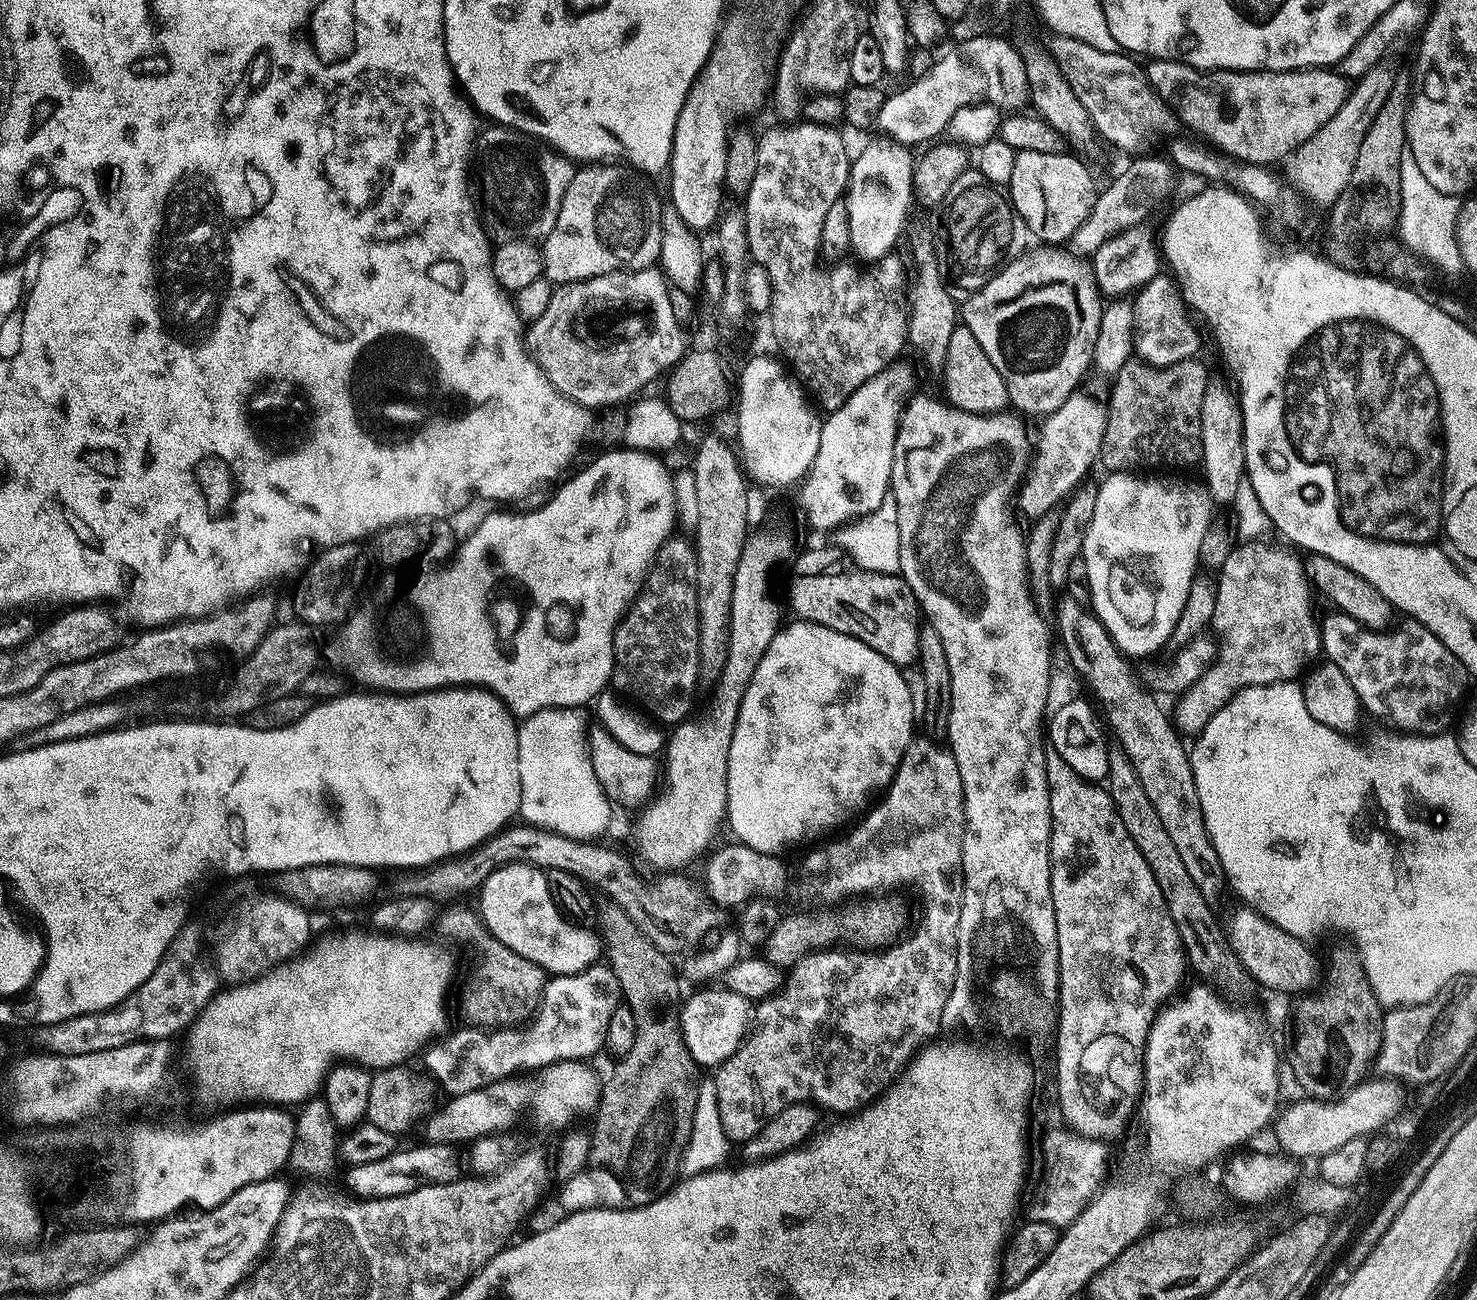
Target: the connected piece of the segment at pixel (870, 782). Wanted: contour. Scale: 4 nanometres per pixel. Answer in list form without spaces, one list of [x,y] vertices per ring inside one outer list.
[[[796,618],[793,621],[793,624],[785,623],[780,631],[774,634],[774,642],[766,646],[766,654],[762,654],[762,662],[758,662],[758,670],[754,670],[754,678],[750,678],[746,698],[742,698],[742,706],[738,710],[738,722],[734,726],[734,738],[730,742],[730,758],[728,759],[727,827],[732,827],[732,832],[736,835],[733,837],[739,843],[750,846],[750,850],[758,850],[762,854],[771,856],[780,856],[787,848],[792,848],[803,840],[812,840],[815,836],[838,827],[839,824],[847,825],[853,817],[863,813],[873,799],[872,792],[879,793],[892,783],[918,725],[910,686],[907,684],[905,673],[897,665],[882,658],[878,650],[866,646],[866,642],[850,634],[830,630],[821,624],[811,624],[809,620]]]

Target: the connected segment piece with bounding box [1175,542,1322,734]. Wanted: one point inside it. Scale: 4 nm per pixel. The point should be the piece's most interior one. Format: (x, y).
(1263, 610)

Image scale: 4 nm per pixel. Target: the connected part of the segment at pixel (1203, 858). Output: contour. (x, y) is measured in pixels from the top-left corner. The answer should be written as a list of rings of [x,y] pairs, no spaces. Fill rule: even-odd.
[[[1067,594],[1061,595],[1056,601],[1055,620],[1055,631],[1056,628],[1060,631],[1059,643],[1060,640],[1064,643],[1064,652],[1068,655],[1069,662],[1076,667],[1078,675],[1084,676],[1100,699],[1099,707],[1103,717],[1107,725],[1116,731],[1115,743],[1120,744],[1126,754],[1130,754],[1130,762],[1134,762],[1134,770],[1138,770],[1138,782],[1142,782],[1150,802],[1154,802],[1154,810],[1158,810],[1158,818],[1162,818],[1162,826],[1177,847],[1190,878],[1196,883],[1202,896],[1209,903],[1215,903],[1217,896],[1222,890],[1225,891],[1226,878],[1218,852],[1206,830],[1205,819],[1202,818],[1202,806],[1198,802],[1198,790],[1194,786],[1192,758],[1189,749],[1184,749],[1184,744],[1180,741],[1181,733],[1173,717],[1168,717],[1163,706],[1140,685],[1140,680],[1132,669],[1133,661],[1113,642],[1106,626],[1102,626],[1102,622],[1087,603],[1076,601]]]

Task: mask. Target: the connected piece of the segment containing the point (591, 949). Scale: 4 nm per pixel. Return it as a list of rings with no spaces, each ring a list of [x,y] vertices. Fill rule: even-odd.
[[[503,864],[480,884],[479,896],[478,915],[492,937],[502,942],[502,946],[514,950],[514,954],[522,954],[522,958],[530,958],[530,962],[537,964],[549,977],[578,974],[582,970],[591,968],[601,959],[602,941],[599,935],[591,927],[579,928],[578,925],[571,924],[573,921],[565,915],[548,889],[547,875],[533,864]]]

